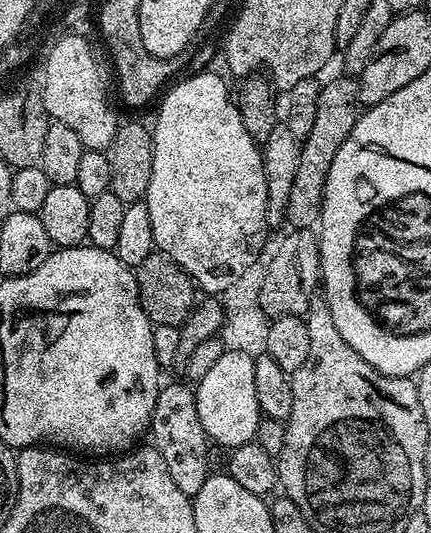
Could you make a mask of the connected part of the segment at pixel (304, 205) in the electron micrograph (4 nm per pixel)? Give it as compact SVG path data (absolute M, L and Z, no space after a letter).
M341 74L338 80L324 81L321 84L319 102L315 106L315 123L311 125L311 134L307 134L301 141L299 167L295 169L295 182L291 182L291 198L287 198L285 207L285 220L293 223L294 229L301 230L320 221L331 162L335 162L339 146L343 146L347 134L351 134L359 115L358 87L358 81L345 74Z

